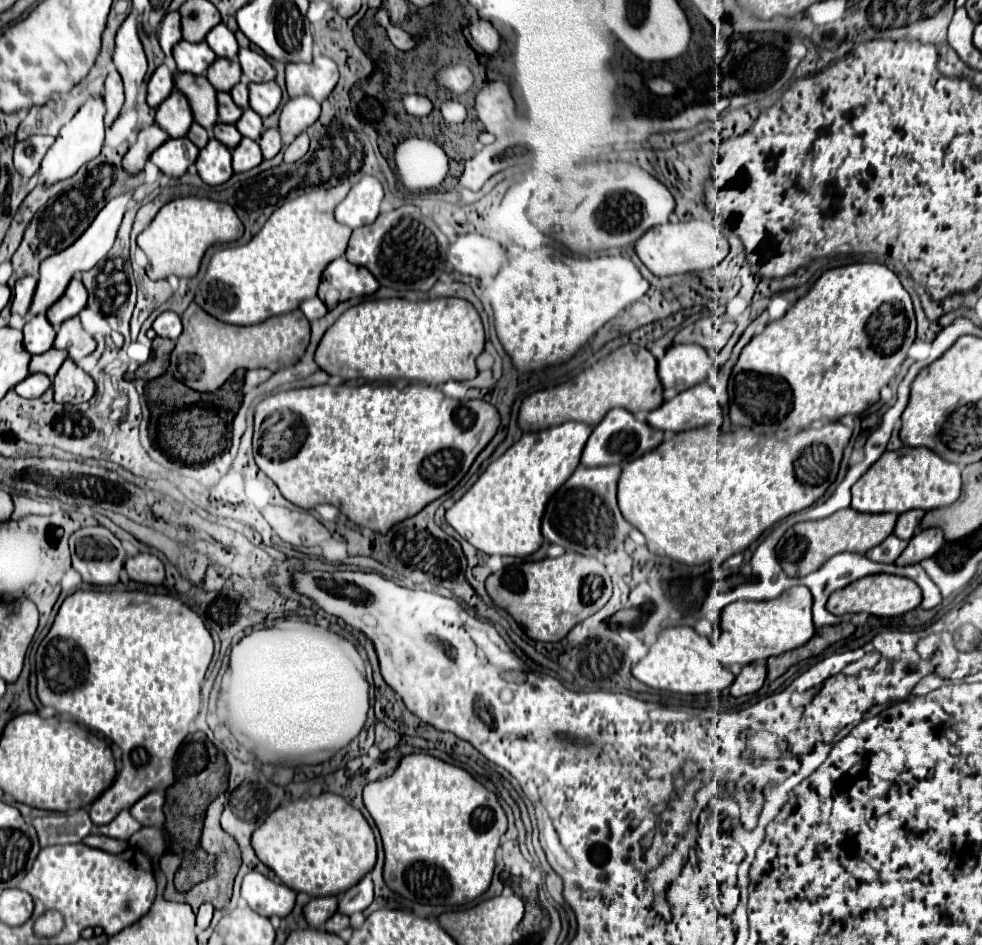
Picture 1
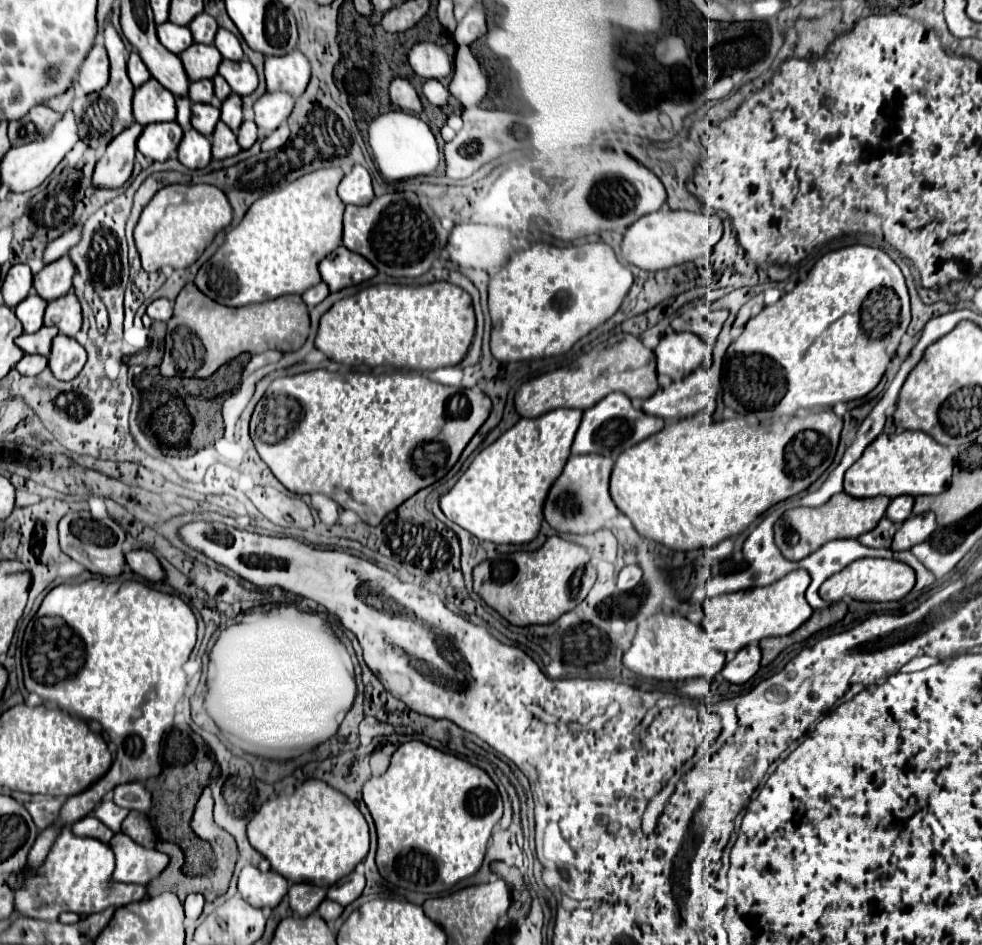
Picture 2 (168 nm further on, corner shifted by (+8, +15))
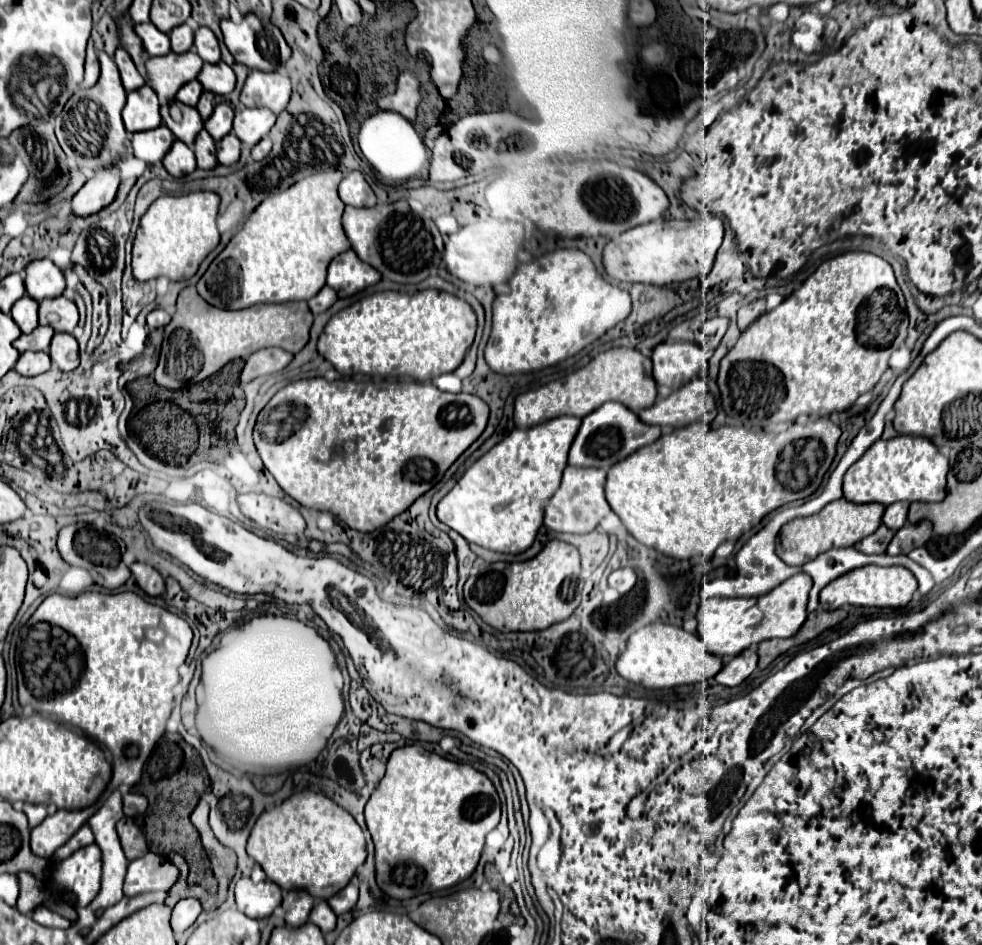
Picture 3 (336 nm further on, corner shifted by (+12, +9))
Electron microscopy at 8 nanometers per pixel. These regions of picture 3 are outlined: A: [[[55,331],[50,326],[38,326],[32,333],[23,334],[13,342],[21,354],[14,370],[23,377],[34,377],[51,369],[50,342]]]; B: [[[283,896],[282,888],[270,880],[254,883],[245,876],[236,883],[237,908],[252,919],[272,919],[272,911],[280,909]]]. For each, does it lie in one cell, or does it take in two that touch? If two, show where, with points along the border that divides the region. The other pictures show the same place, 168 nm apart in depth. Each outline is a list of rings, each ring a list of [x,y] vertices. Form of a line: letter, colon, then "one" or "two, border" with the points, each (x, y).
A: two, border (20, 353), (26, 350), (42, 350), (48, 353)
B: one

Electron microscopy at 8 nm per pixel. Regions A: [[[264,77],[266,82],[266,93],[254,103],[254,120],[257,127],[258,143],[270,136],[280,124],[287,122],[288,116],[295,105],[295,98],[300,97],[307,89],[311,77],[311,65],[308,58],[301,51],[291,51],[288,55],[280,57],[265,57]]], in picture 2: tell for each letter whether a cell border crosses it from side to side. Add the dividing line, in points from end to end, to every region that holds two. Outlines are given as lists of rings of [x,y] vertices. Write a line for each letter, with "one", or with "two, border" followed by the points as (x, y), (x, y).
A: two, border (266, 92), (281, 90), (294, 98)

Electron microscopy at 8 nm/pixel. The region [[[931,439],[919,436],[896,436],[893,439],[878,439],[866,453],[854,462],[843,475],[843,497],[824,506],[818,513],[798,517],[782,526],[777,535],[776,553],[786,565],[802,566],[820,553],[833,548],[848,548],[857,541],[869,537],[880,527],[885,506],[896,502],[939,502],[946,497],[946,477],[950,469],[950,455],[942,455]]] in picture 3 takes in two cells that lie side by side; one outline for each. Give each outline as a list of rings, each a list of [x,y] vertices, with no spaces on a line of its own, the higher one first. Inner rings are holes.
[[[896,436],[893,439],[878,439],[866,450],[866,453],[854,462],[843,475],[843,497],[854,504],[880,503],[891,506],[896,502],[939,502],[946,497],[946,477],[950,469],[950,455],[942,455],[931,439],[919,436]]]
[[[845,497],[836,499],[818,513],[787,521],[777,535],[776,553],[786,565],[802,566],[829,549],[854,546],[880,527],[884,510],[880,503],[854,504]]]

